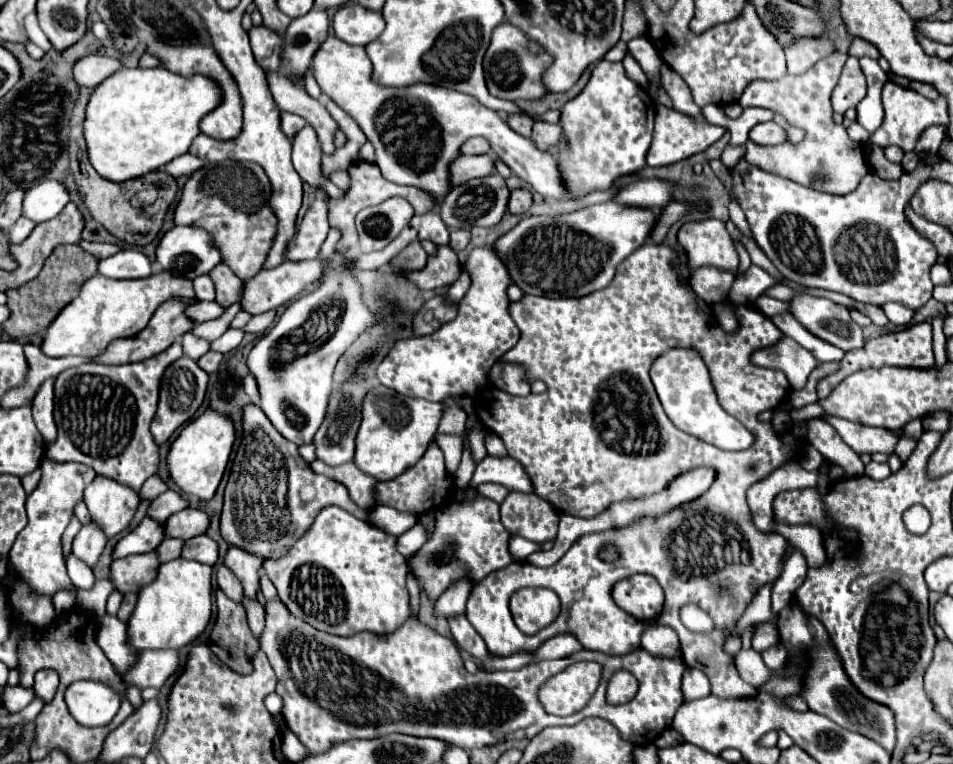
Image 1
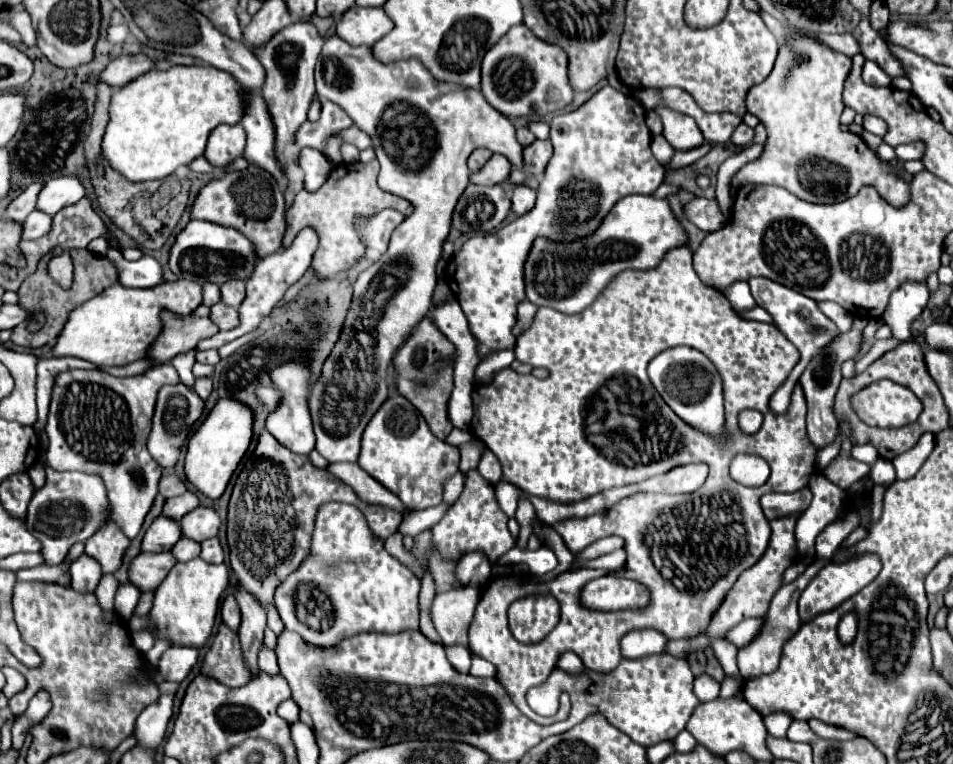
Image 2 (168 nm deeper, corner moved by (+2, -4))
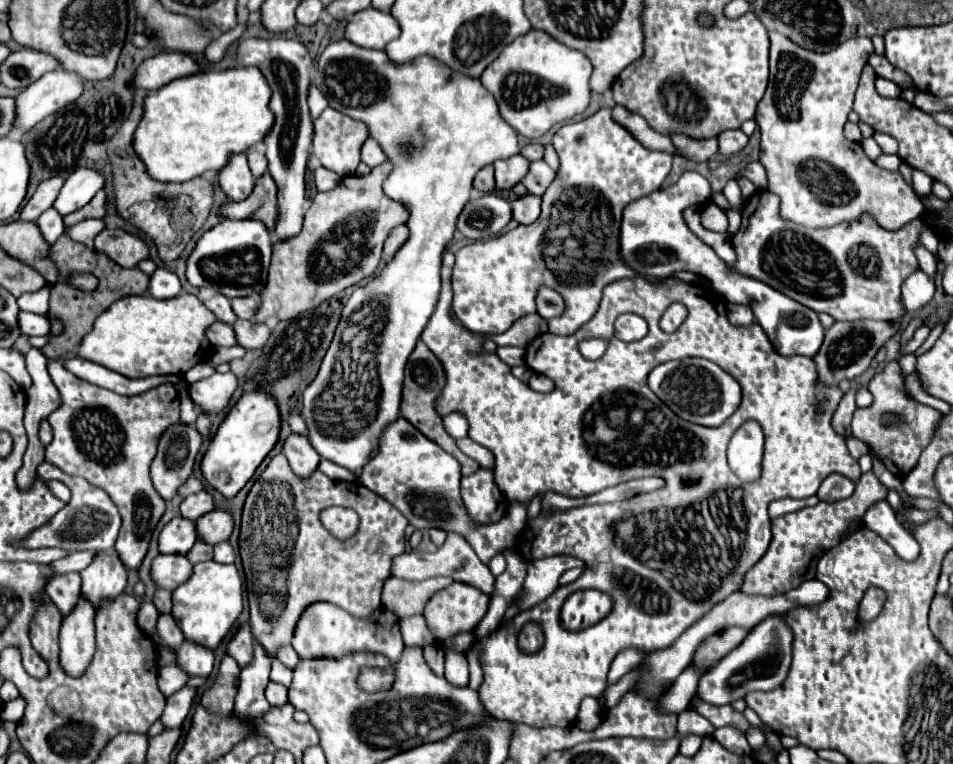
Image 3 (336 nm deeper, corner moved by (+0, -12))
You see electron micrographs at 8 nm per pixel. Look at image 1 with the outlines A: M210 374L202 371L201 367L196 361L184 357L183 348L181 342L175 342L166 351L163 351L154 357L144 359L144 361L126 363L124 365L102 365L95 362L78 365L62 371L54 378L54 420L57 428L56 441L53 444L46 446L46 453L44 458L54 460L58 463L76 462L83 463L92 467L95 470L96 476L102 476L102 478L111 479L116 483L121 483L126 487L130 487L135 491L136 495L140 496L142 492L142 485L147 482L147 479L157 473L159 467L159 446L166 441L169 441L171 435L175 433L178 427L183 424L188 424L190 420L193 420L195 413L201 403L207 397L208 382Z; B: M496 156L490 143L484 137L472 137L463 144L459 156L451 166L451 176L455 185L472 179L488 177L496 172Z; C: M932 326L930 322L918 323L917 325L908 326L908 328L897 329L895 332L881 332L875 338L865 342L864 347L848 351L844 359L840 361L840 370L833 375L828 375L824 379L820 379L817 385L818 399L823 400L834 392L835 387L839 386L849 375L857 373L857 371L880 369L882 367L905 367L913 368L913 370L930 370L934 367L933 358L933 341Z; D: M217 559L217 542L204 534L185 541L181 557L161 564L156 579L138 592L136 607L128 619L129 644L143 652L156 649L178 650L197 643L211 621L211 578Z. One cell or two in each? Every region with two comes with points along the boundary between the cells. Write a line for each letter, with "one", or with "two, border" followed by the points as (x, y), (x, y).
A: two, border (183, 356), (164, 371), (159, 383), (157, 407), (149, 424), (152, 440), (158, 446)
B: two, border (460, 154), (476, 154), (492, 154)
C: one
D: two, border (181, 556), (197, 560), (212, 566)

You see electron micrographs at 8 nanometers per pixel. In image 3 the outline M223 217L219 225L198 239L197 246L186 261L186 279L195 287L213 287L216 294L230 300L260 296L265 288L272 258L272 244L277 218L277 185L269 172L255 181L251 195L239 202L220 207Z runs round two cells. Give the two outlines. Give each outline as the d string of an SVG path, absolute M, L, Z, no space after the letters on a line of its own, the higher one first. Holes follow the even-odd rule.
M265 172L255 181L251 195L239 202L227 202L219 212L231 220L257 219L274 231L277 218L277 185L269 172Z
M257 219L222 220L198 239L197 246L186 261L186 279L195 287L213 287L216 294L230 300L238 297L260 296L265 288L272 258L273 236L264 223Z

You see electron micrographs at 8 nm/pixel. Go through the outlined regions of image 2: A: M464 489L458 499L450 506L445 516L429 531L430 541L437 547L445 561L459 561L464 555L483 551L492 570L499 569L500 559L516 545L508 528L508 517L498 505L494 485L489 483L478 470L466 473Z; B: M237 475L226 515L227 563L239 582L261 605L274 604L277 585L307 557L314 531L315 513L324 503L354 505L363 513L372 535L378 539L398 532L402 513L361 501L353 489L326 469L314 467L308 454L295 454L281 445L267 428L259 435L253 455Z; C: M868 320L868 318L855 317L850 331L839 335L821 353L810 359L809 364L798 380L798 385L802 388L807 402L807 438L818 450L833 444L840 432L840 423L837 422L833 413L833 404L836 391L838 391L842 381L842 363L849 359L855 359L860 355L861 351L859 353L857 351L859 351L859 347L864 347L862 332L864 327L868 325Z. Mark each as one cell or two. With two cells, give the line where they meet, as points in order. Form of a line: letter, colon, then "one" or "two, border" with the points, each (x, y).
A: one
B: one
C: one

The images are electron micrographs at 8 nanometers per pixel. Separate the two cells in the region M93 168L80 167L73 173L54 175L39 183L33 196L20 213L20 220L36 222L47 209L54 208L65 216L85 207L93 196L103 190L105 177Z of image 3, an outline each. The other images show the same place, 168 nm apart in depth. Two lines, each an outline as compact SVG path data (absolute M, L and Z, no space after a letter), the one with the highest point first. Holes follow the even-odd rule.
M80 167L68 174L52 208L56 209L61 216L65 216L85 207L86 203L104 188L105 177L99 172L93 168Z
M54 175L39 183L37 190L33 196L27 201L20 213L20 220L28 222L36 222L44 211L52 208L53 202L57 200L61 188L63 188L65 175Z

